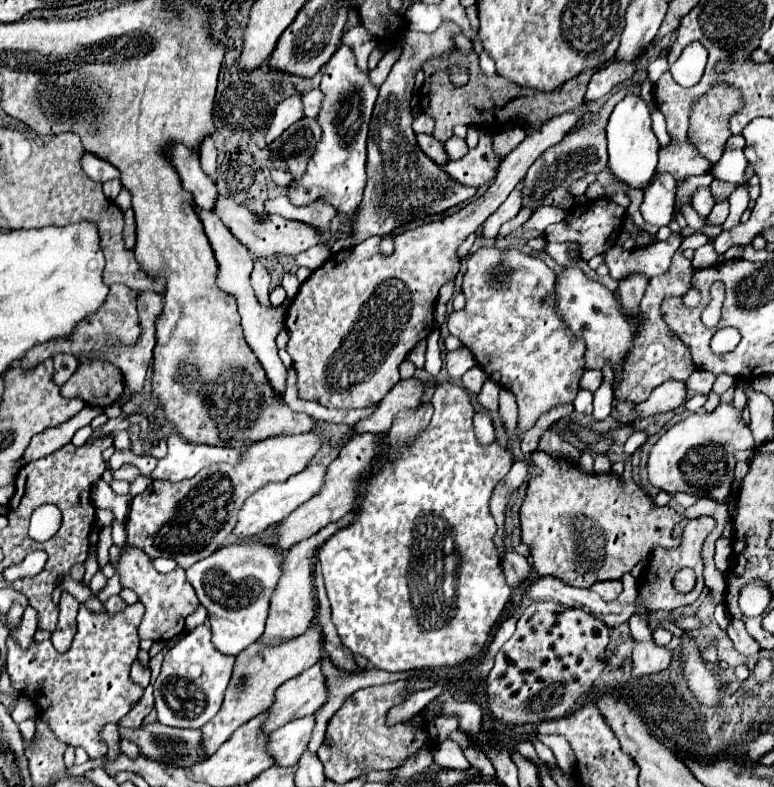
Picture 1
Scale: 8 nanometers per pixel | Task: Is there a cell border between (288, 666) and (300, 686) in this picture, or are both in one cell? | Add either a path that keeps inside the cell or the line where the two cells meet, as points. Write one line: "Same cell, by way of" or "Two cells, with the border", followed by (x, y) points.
Two cells, with the border (268, 710), (272, 702), (275, 702), (276, 690), (283, 683), (298, 677), (305, 669), (311, 668), (315, 663), (320, 662)

